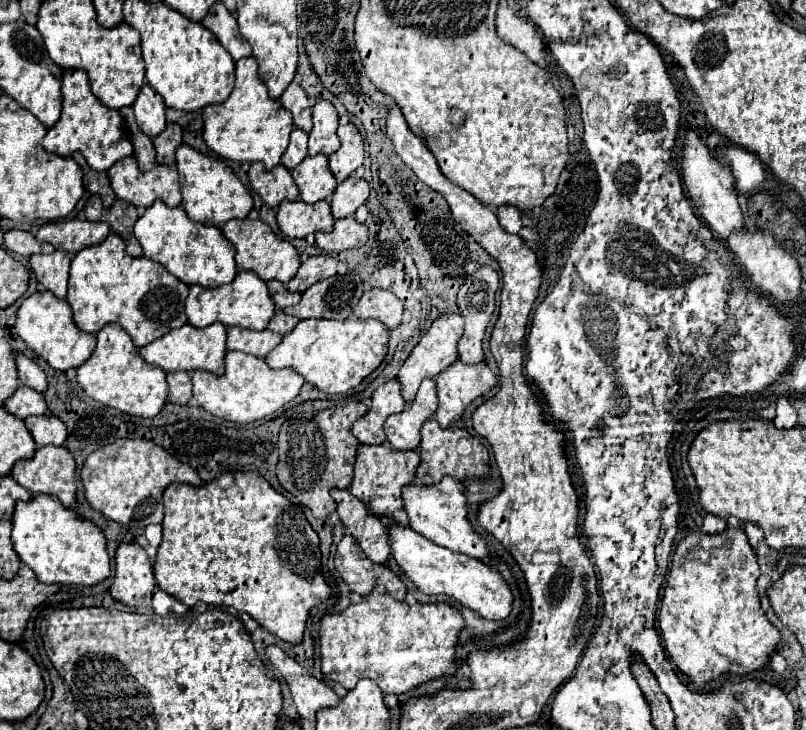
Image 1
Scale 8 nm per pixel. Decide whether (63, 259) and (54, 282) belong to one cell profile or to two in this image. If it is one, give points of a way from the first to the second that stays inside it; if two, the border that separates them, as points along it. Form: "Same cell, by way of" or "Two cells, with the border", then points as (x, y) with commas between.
Same cell, by way of (62, 271)

